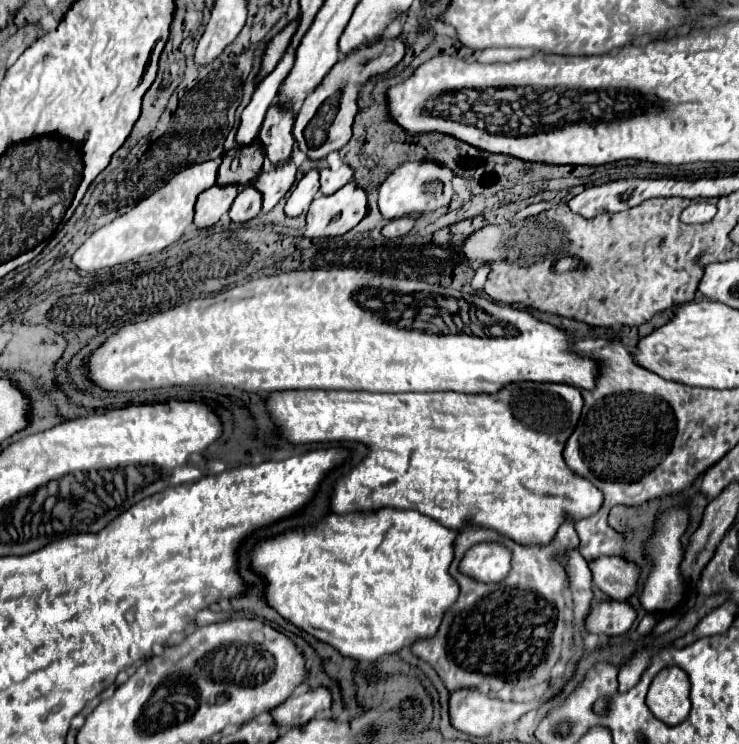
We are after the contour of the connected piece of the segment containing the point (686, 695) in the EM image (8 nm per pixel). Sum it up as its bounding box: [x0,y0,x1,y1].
[646,668,690,726]

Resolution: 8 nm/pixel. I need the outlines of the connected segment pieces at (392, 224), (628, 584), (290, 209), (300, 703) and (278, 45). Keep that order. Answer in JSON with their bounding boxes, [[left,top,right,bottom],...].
[[382,216,416,238],[588,556,638,600],[284,170,320,218],[270,688,332,728],[256,18,300,82]]

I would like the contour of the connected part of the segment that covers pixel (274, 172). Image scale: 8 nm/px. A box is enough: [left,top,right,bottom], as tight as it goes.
[252,160,296,212]

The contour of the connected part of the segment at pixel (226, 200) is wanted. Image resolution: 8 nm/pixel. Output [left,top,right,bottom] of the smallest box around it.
[194,186,238,228]

